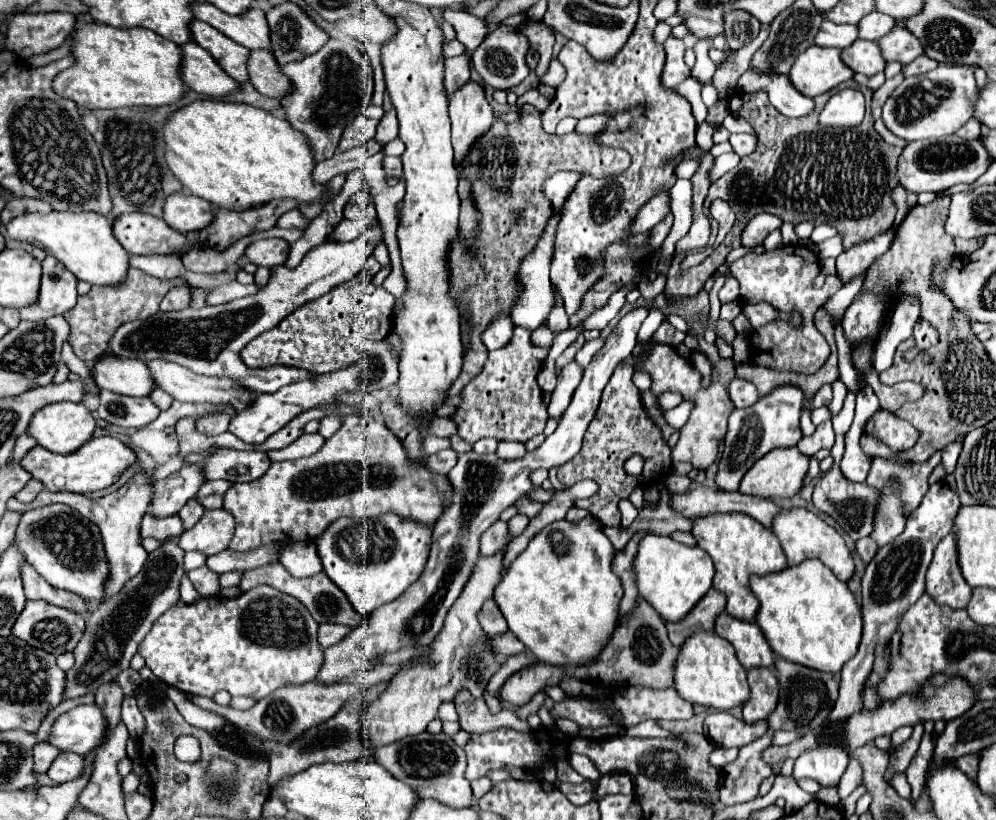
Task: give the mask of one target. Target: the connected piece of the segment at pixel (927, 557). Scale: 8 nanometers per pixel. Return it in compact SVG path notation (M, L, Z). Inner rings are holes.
M947 482L931 484L929 492L921 500L921 504L907 518L907 526L905 526L903 534L899 534L887 546L879 548L875 558L869 562L869 566L863 574L863 580L861 580L863 638L861 638L857 654L841 670L841 692L839 692L837 704L833 708L833 716L829 718L829 722L825 722L825 726L833 728L833 730L829 730L829 734L837 730L837 724L843 718L847 718L853 712L859 712L863 708L861 690L863 690L863 684L873 666L873 650L877 644L890 641L901 622L901 616L925 592L925 572L933 560L933 550L953 530L953 516L957 514L959 506L961 506L959 496L955 490L951 490L947 486Z

